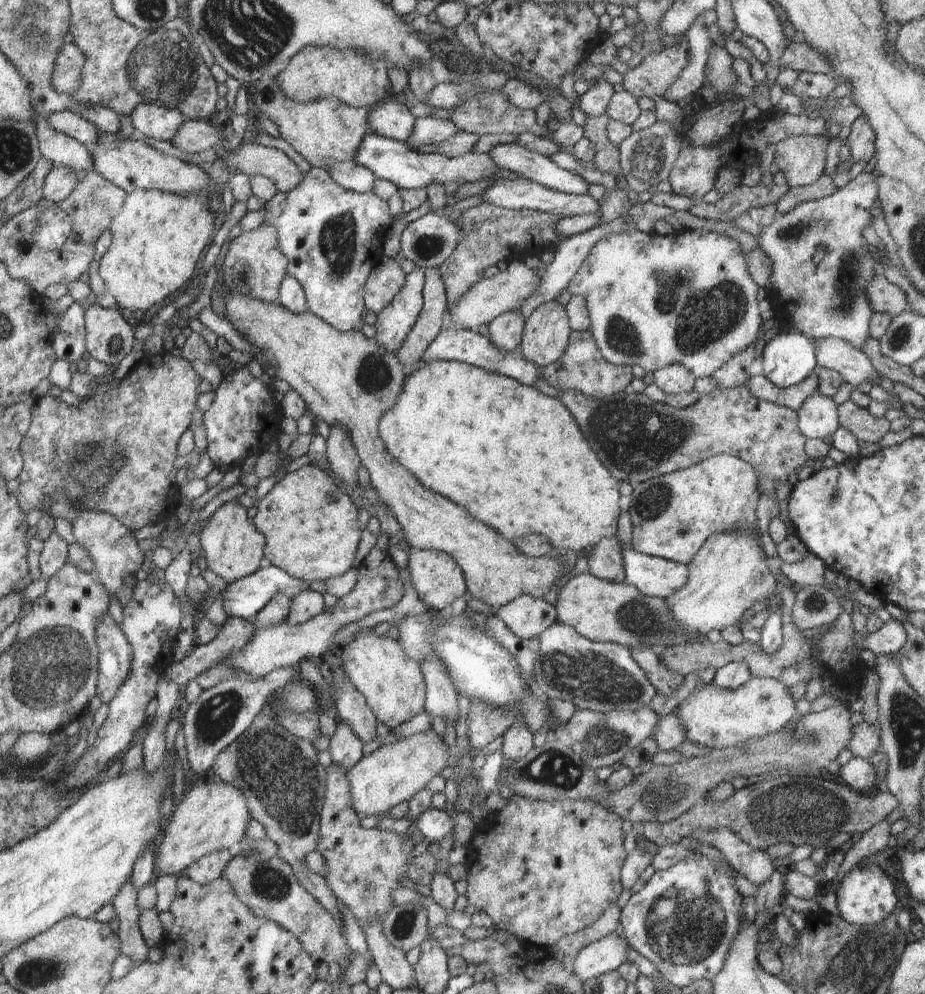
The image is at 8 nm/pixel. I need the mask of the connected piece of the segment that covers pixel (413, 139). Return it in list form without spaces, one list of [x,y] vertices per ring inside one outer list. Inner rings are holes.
[[[418,117],[413,124],[412,134],[408,140],[412,147],[440,144],[444,140],[454,136],[459,128],[446,119],[432,117]]]

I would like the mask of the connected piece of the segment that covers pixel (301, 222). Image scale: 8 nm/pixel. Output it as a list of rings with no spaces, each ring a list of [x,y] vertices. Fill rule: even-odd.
[[[312,167],[304,181],[290,192],[278,191],[264,206],[267,210],[264,223],[273,224],[281,251],[289,258],[287,274],[292,275],[303,288],[309,311],[321,318],[326,324],[340,332],[361,330],[365,323],[362,310],[365,308],[363,292],[368,276],[383,257],[383,239],[394,221],[404,218],[411,223],[431,212],[428,200],[409,213],[398,212],[399,217],[392,220],[386,200],[379,198],[375,191],[357,193],[342,188],[332,177],[318,167]]]

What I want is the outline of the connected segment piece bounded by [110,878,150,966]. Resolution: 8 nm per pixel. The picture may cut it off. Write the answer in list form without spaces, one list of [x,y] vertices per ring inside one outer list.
[[[131,878],[120,887],[110,904],[119,918],[116,933],[121,944],[121,954],[130,956],[134,966],[142,964],[146,961],[150,948],[139,927],[141,908],[137,903],[137,888]]]

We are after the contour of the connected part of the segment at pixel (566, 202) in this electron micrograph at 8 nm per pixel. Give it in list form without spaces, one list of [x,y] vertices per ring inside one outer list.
[[[500,178],[498,182],[480,196],[483,198],[481,204],[490,203],[507,209],[532,209],[558,215],[559,217],[584,216],[590,213],[601,214],[599,202],[588,194],[580,196],[566,194],[524,178],[513,181]]]

